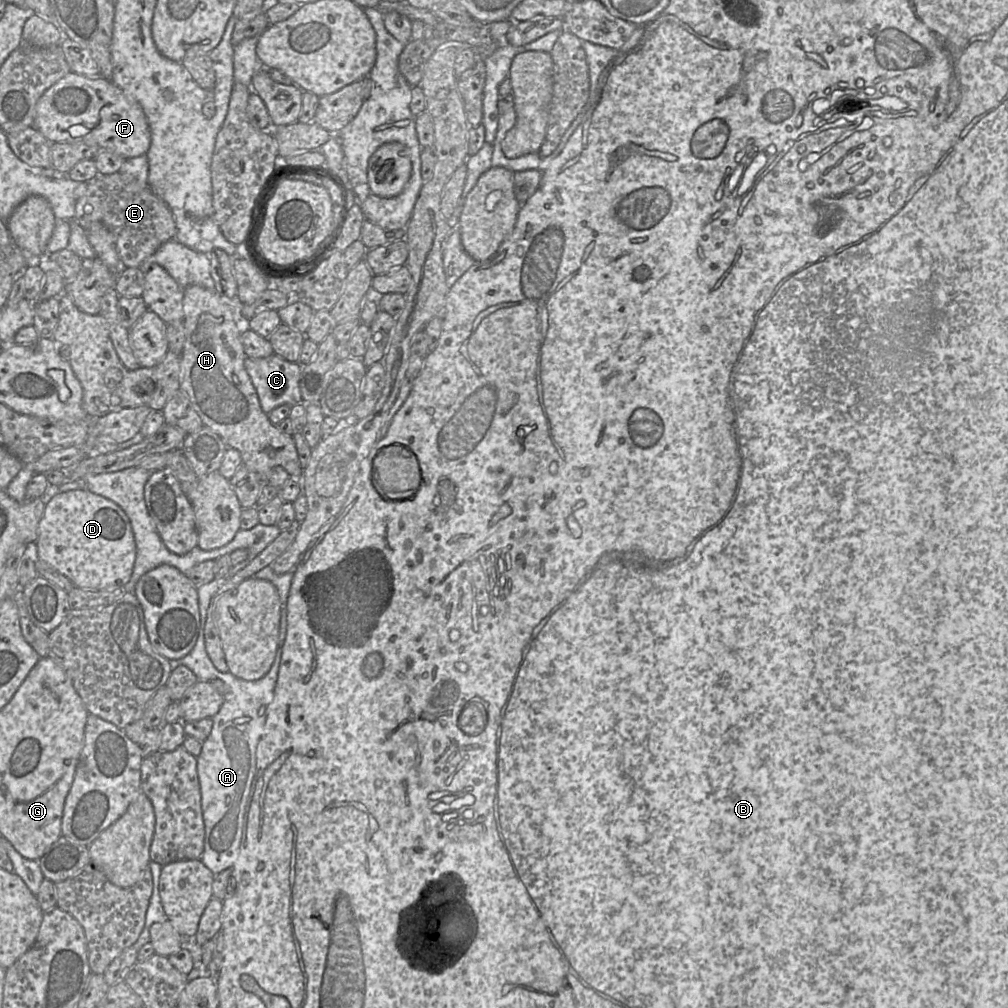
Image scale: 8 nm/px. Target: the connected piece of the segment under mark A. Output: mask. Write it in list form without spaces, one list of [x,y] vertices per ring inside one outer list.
[[[204,625],[199,627],[198,638],[192,651],[181,659],[169,662],[172,670],[181,665],[188,667],[198,681],[220,679],[228,686],[223,704],[212,718],[212,730],[202,742],[202,750],[197,757],[205,829],[204,849],[200,861],[215,875],[232,868],[239,853],[244,809],[256,770],[256,750],[274,698],[282,651],[276,652],[270,670],[261,679],[242,680],[230,672],[222,673],[215,668],[206,652]]]

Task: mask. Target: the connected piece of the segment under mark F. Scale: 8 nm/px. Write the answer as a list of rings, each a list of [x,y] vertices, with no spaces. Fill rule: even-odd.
[[[71,71],[39,98],[33,127],[50,143],[84,143],[124,159],[146,155],[151,144],[147,118],[136,101],[109,79],[102,76],[88,78]],[[76,125],[85,126],[89,132],[84,136],[71,136],[68,128]]]

